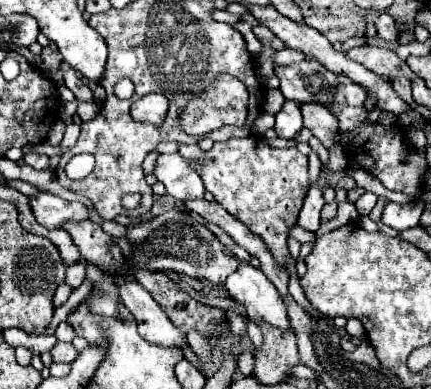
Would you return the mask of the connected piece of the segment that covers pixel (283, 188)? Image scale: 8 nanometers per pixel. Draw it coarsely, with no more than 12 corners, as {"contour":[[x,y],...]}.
{"contour":[[262,137],[190,161],[286,267],[308,157]]}

